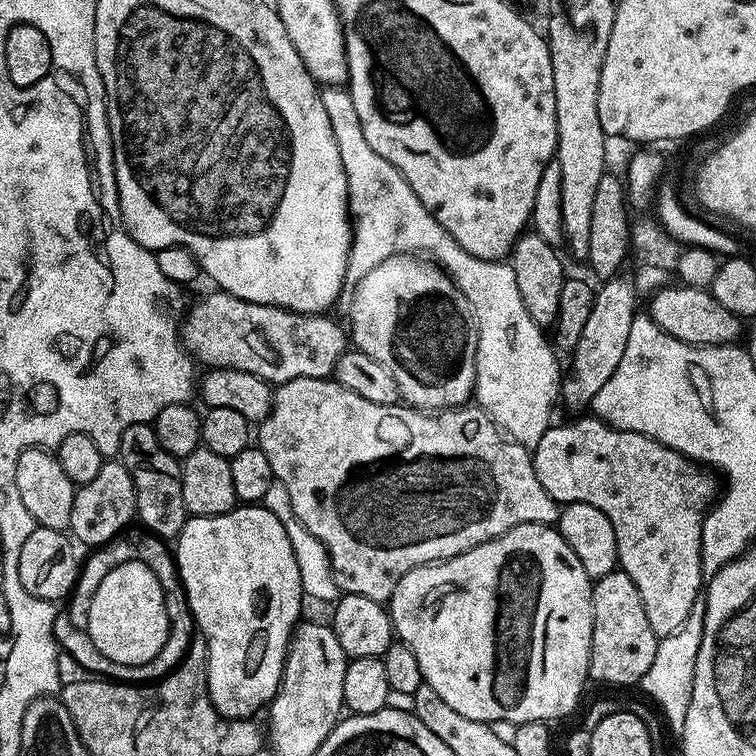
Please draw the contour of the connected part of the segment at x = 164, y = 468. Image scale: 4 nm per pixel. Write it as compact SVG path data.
M151 423L131 424L122 434L118 460L119 463L126 466L126 470L132 475L134 490L136 491L136 516L138 520L144 523L141 525L154 536L161 538L179 536L182 526L188 521L190 515L182 498L182 474L180 473L182 464L177 457L172 456L166 450L162 450L162 446L156 437L155 427Z

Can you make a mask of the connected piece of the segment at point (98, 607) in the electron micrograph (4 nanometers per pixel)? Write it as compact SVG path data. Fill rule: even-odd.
M131 560L125 564L114 564L110 571L104 573L88 607L88 633L94 646L98 646L98 650L115 664L142 666L150 662L150 658L158 658L158 650L162 650L162 646L166 646L168 641L168 604L164 601L160 579L148 564Z

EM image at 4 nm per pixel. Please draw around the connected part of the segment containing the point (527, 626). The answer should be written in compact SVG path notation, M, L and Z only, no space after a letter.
M519 524L506 534L490 542L482 542L462 554L449 560L434 564L423 564L420 568L410 570L398 582L390 601L392 627L399 643L414 650L418 666L428 684L453 710L458 710L465 718L474 718L485 722L505 720L508 726L525 724L542 720L553 722L568 716L576 708L580 695L584 692L584 683L589 683L588 663L592 657L592 627L594 626L594 606L592 605L593 577L586 574L578 554L566 542L566 538L555 527L546 524Z

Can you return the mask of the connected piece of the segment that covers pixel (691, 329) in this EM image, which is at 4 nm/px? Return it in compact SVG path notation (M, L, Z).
M672 287L658 288L651 293L649 300L652 301L646 308L647 315L651 316L654 323L666 334L678 338L684 344L692 344L698 348L709 348L711 344L736 344L739 336L745 335L745 321L722 306L709 289Z

